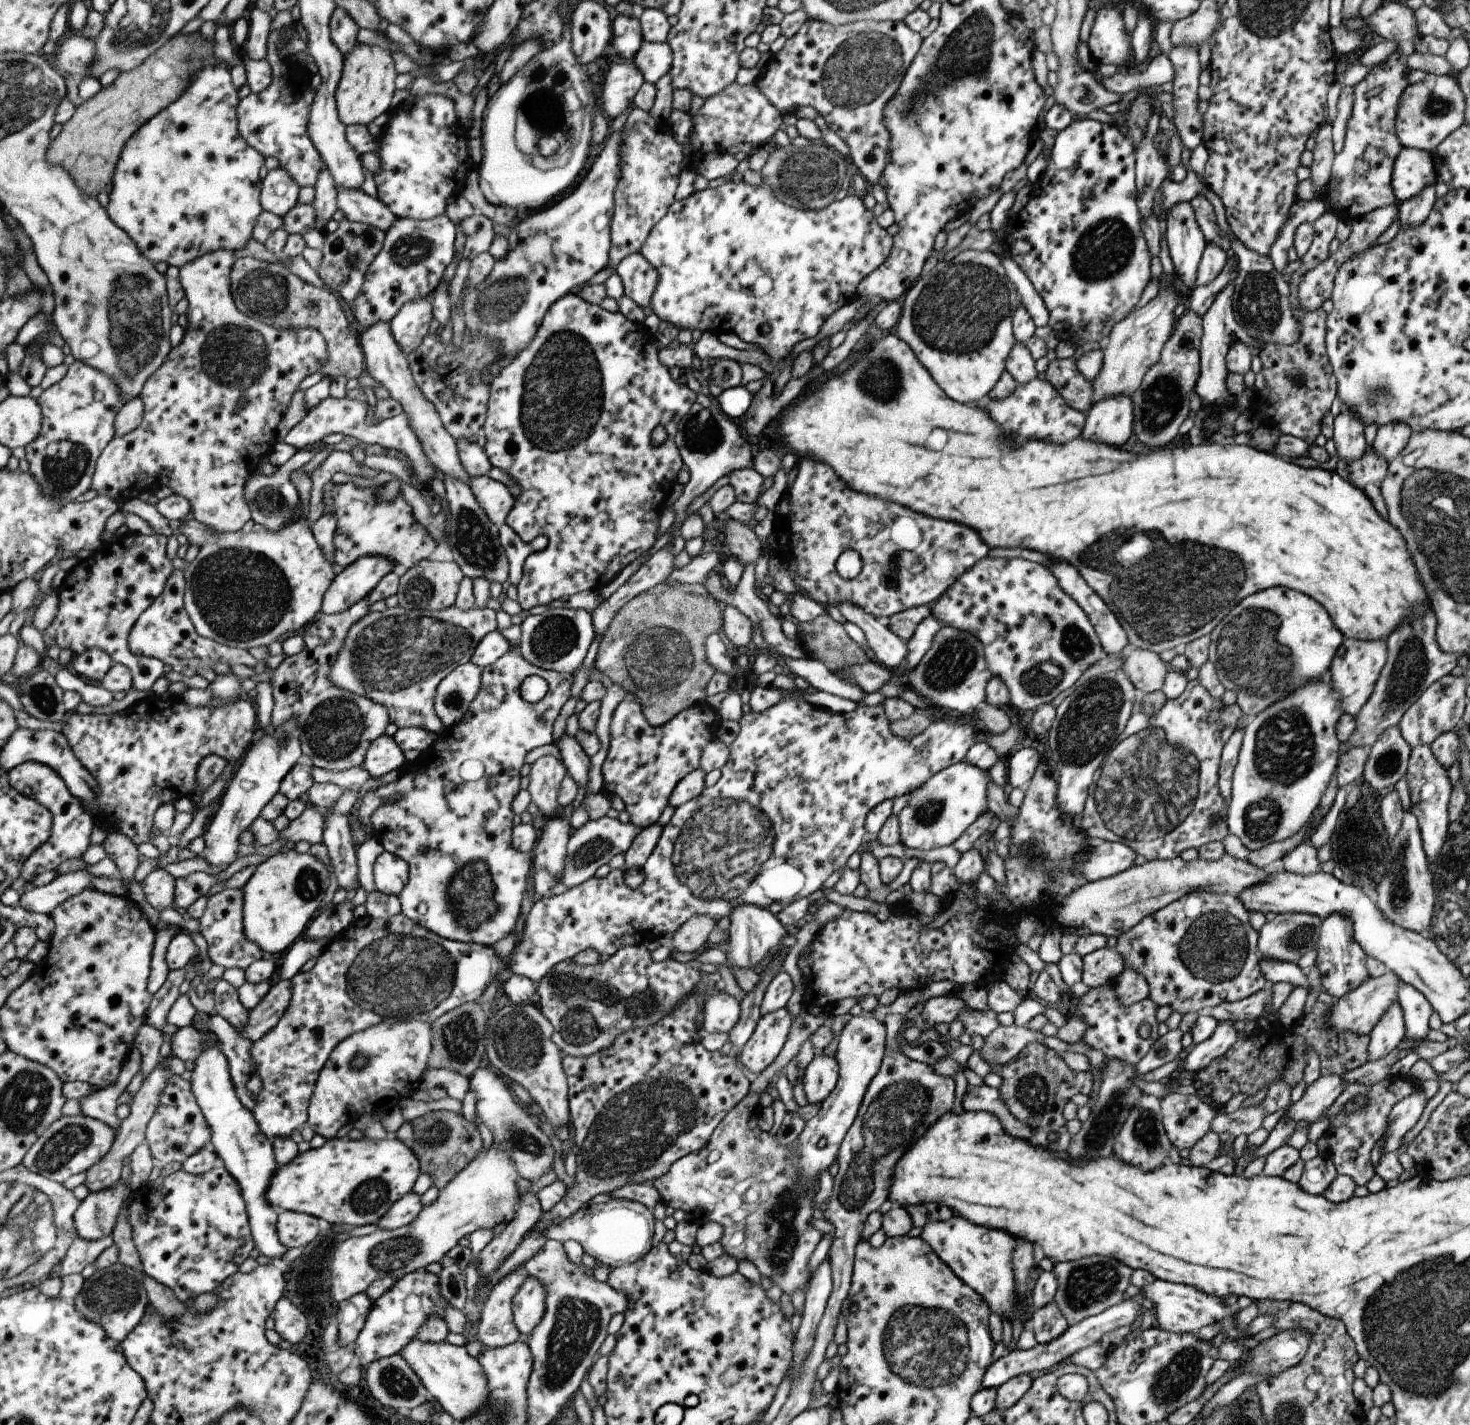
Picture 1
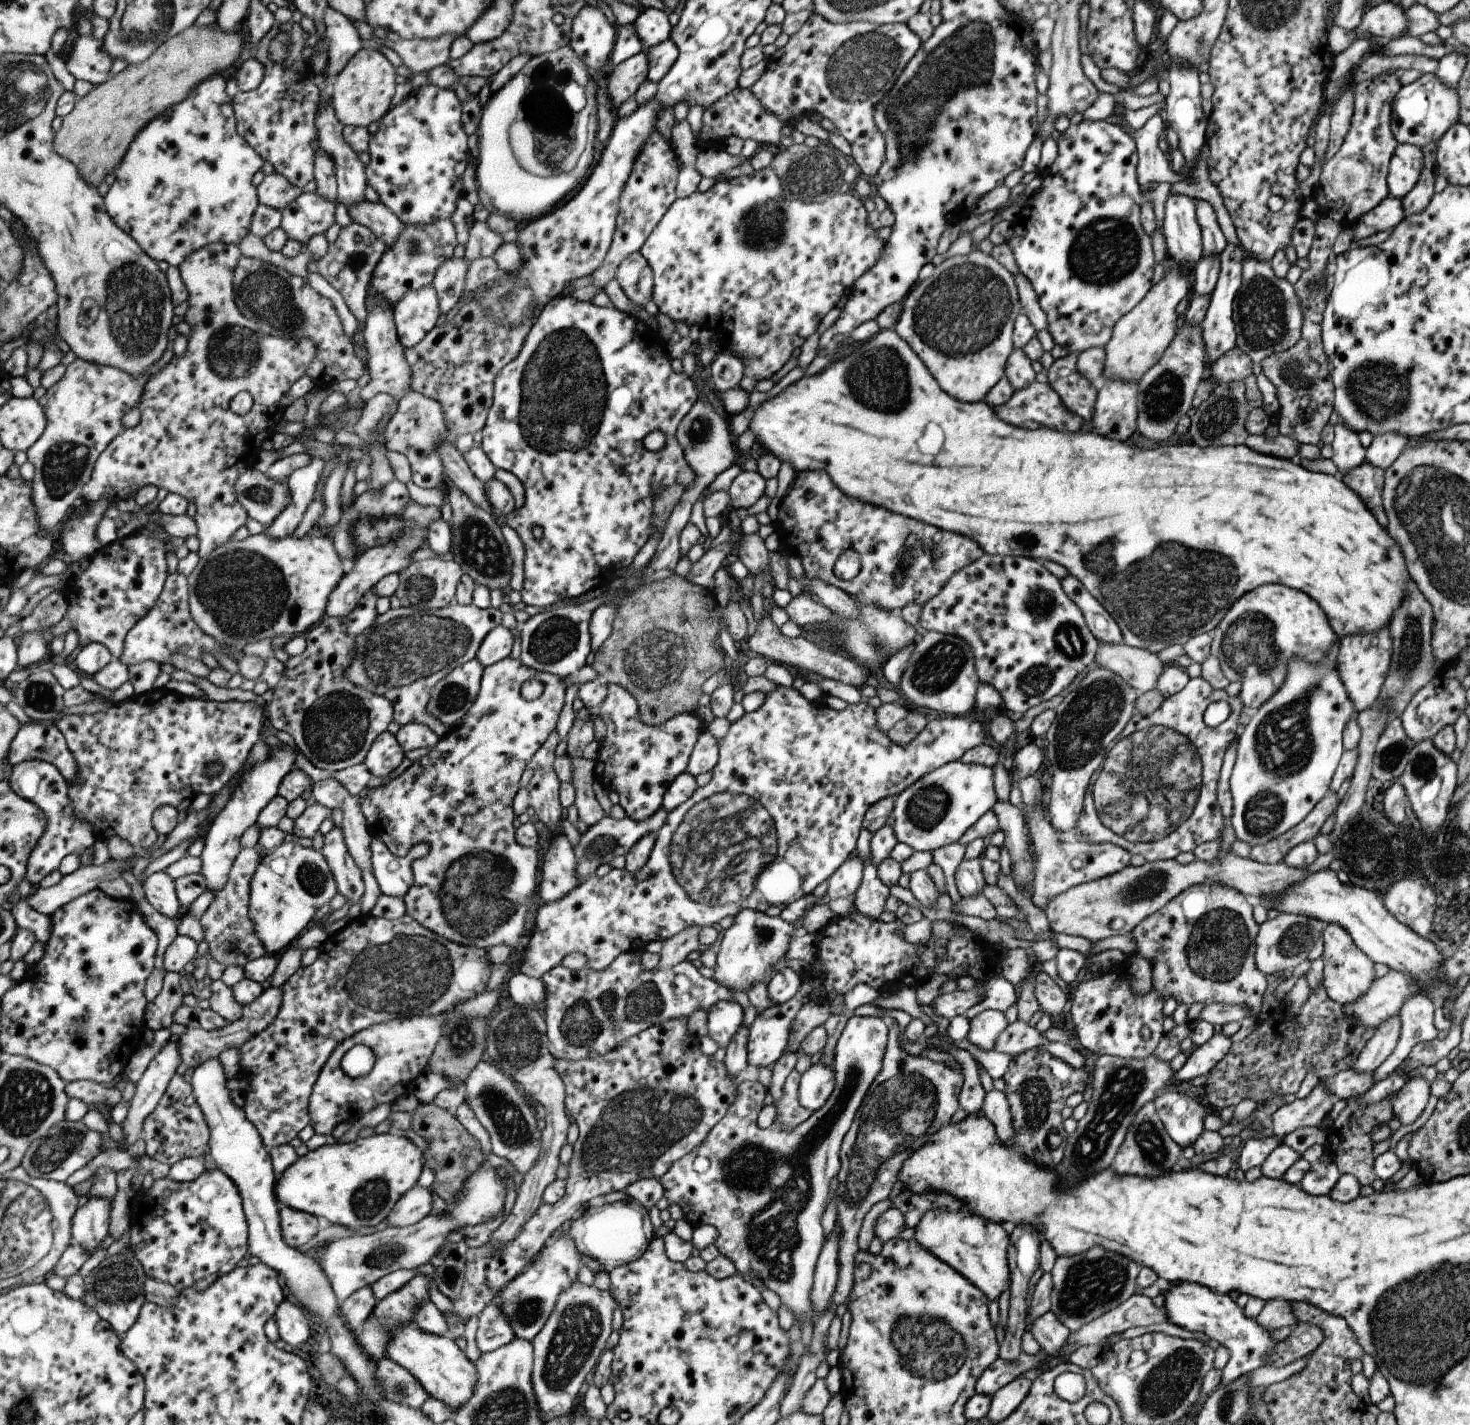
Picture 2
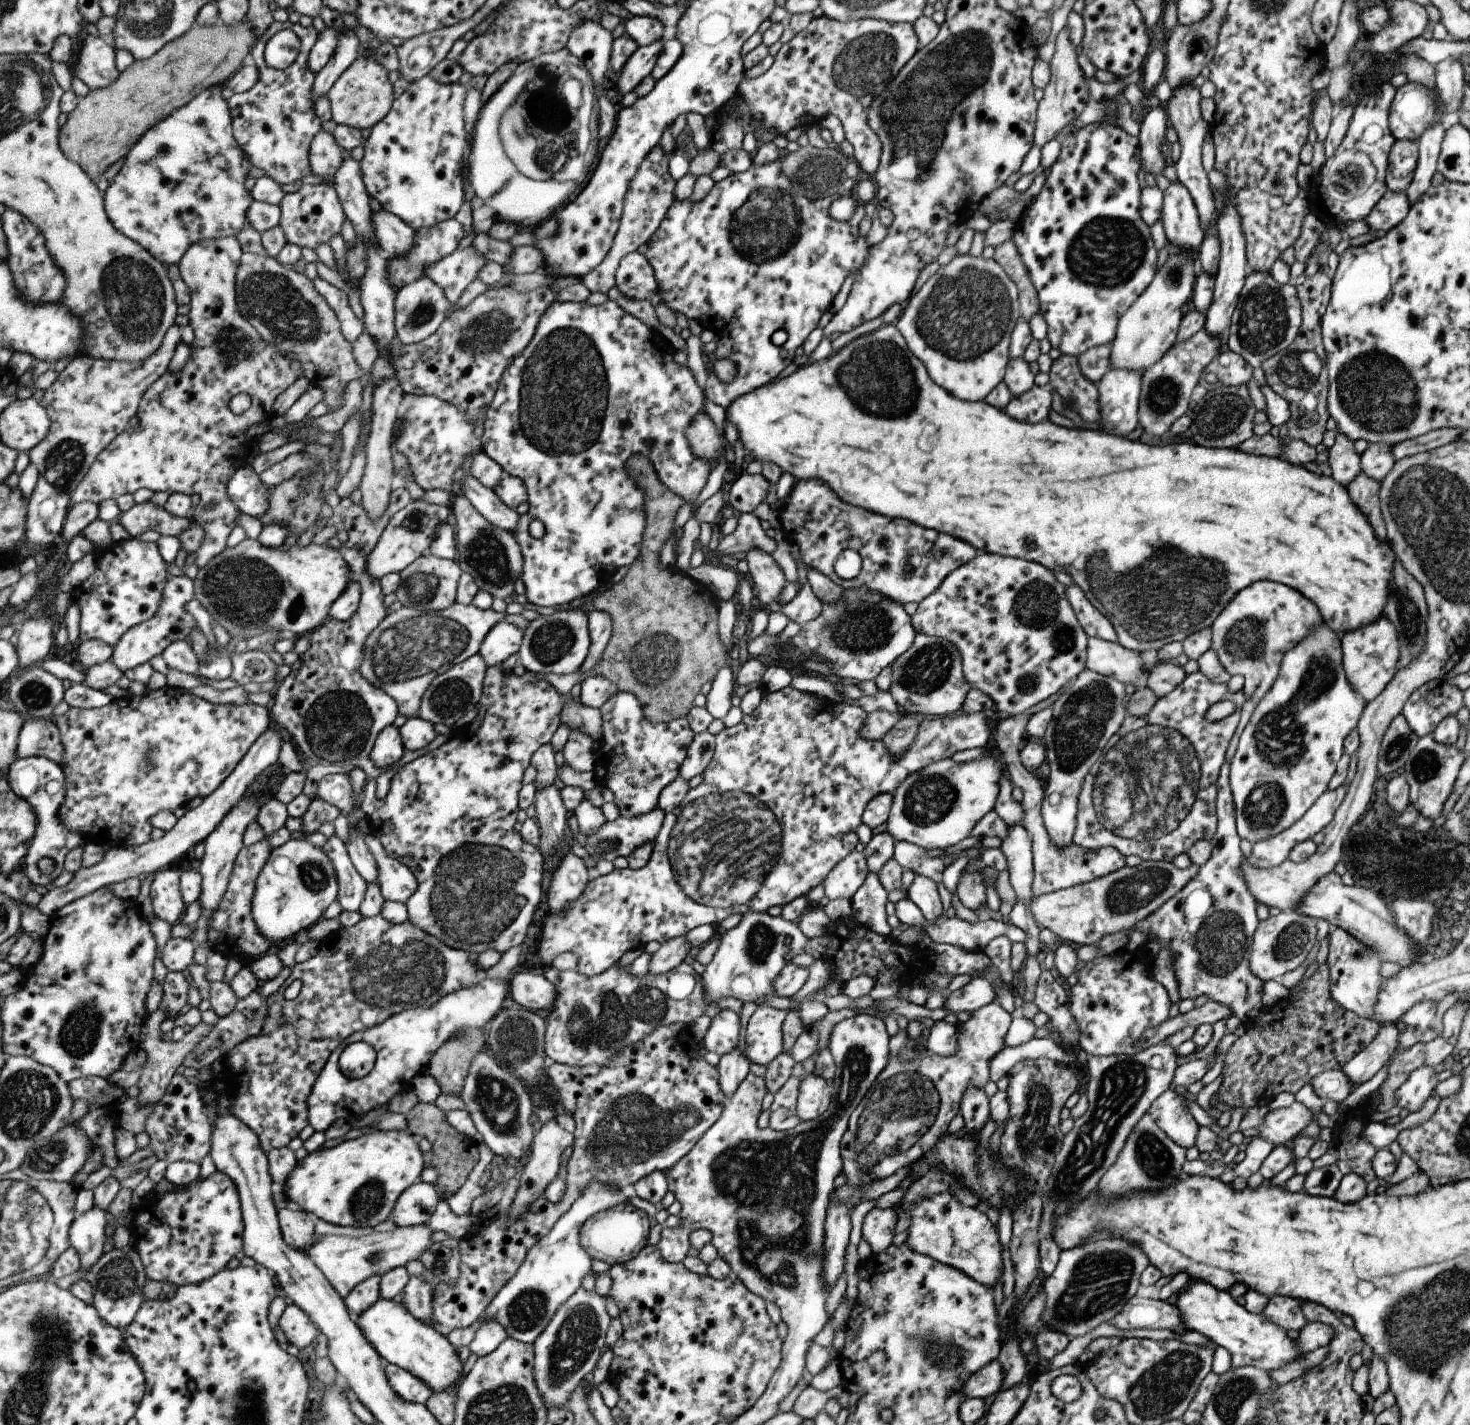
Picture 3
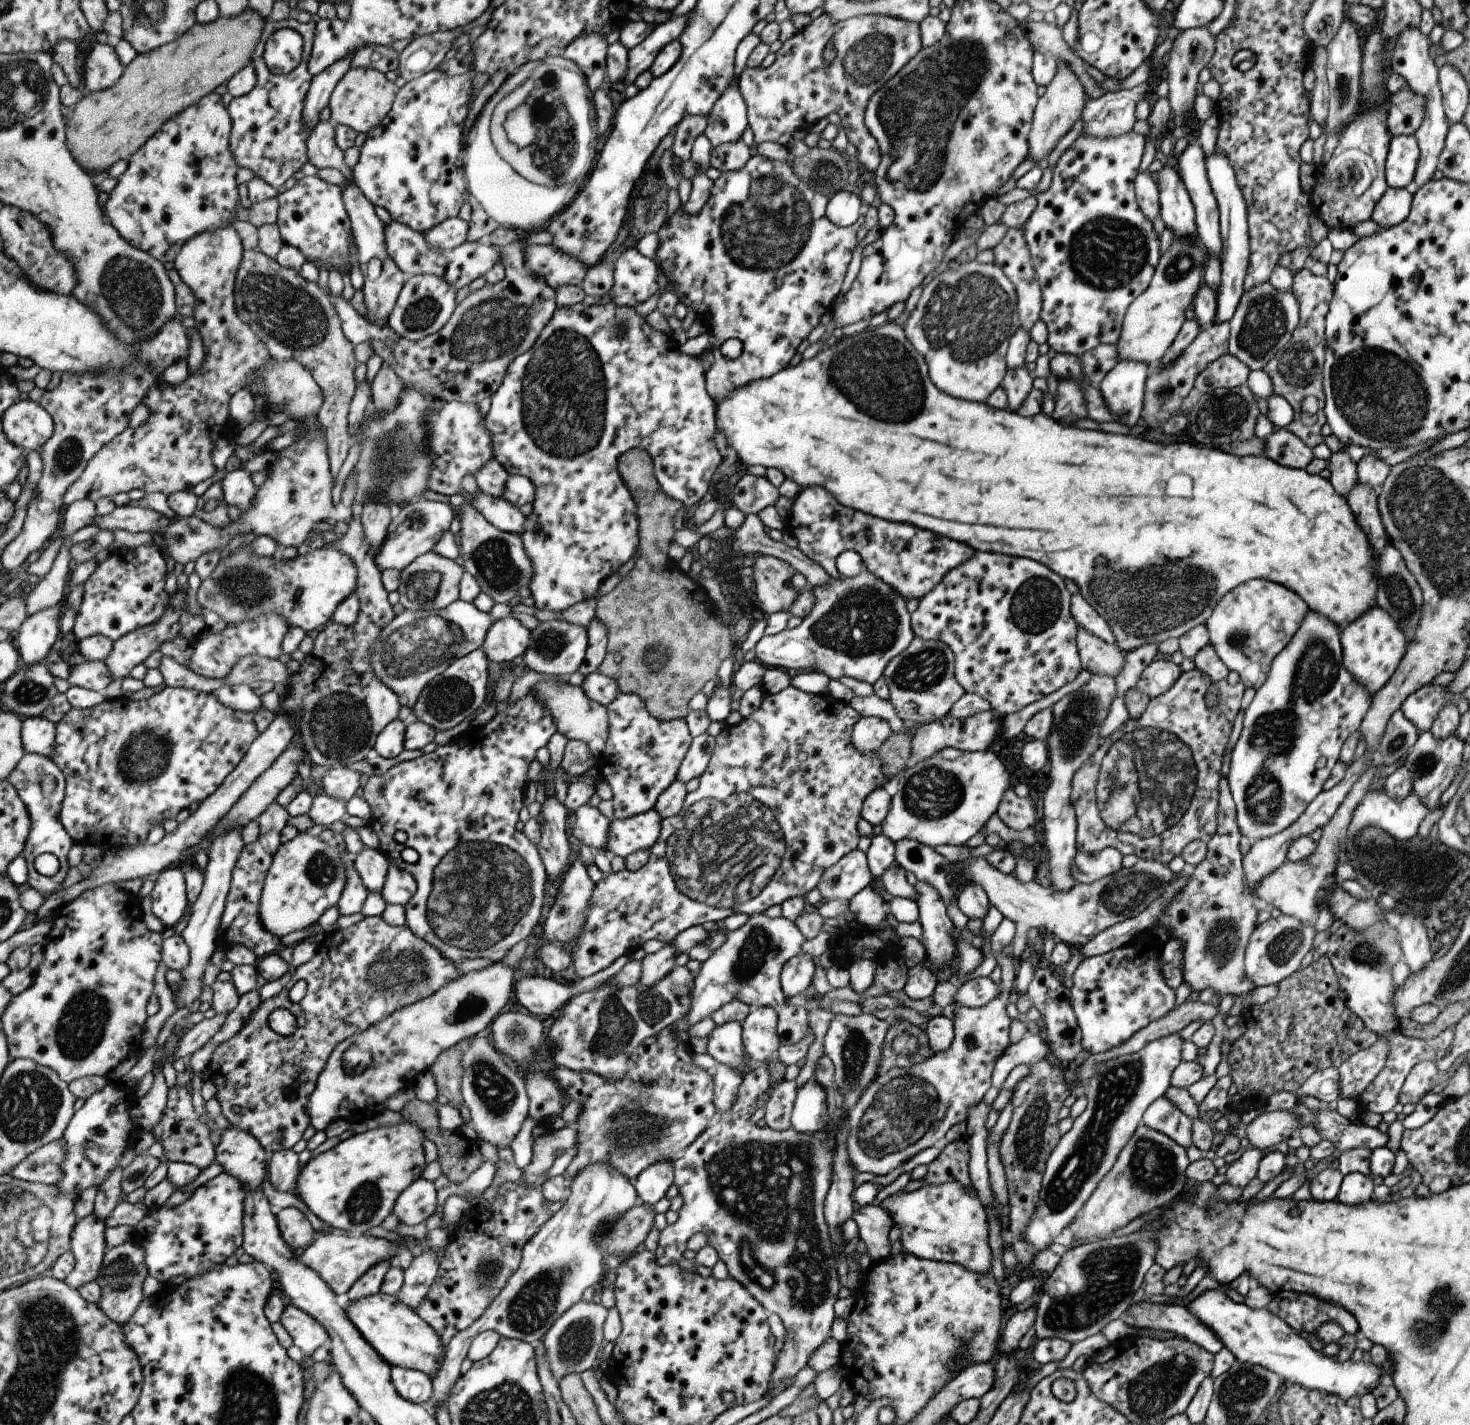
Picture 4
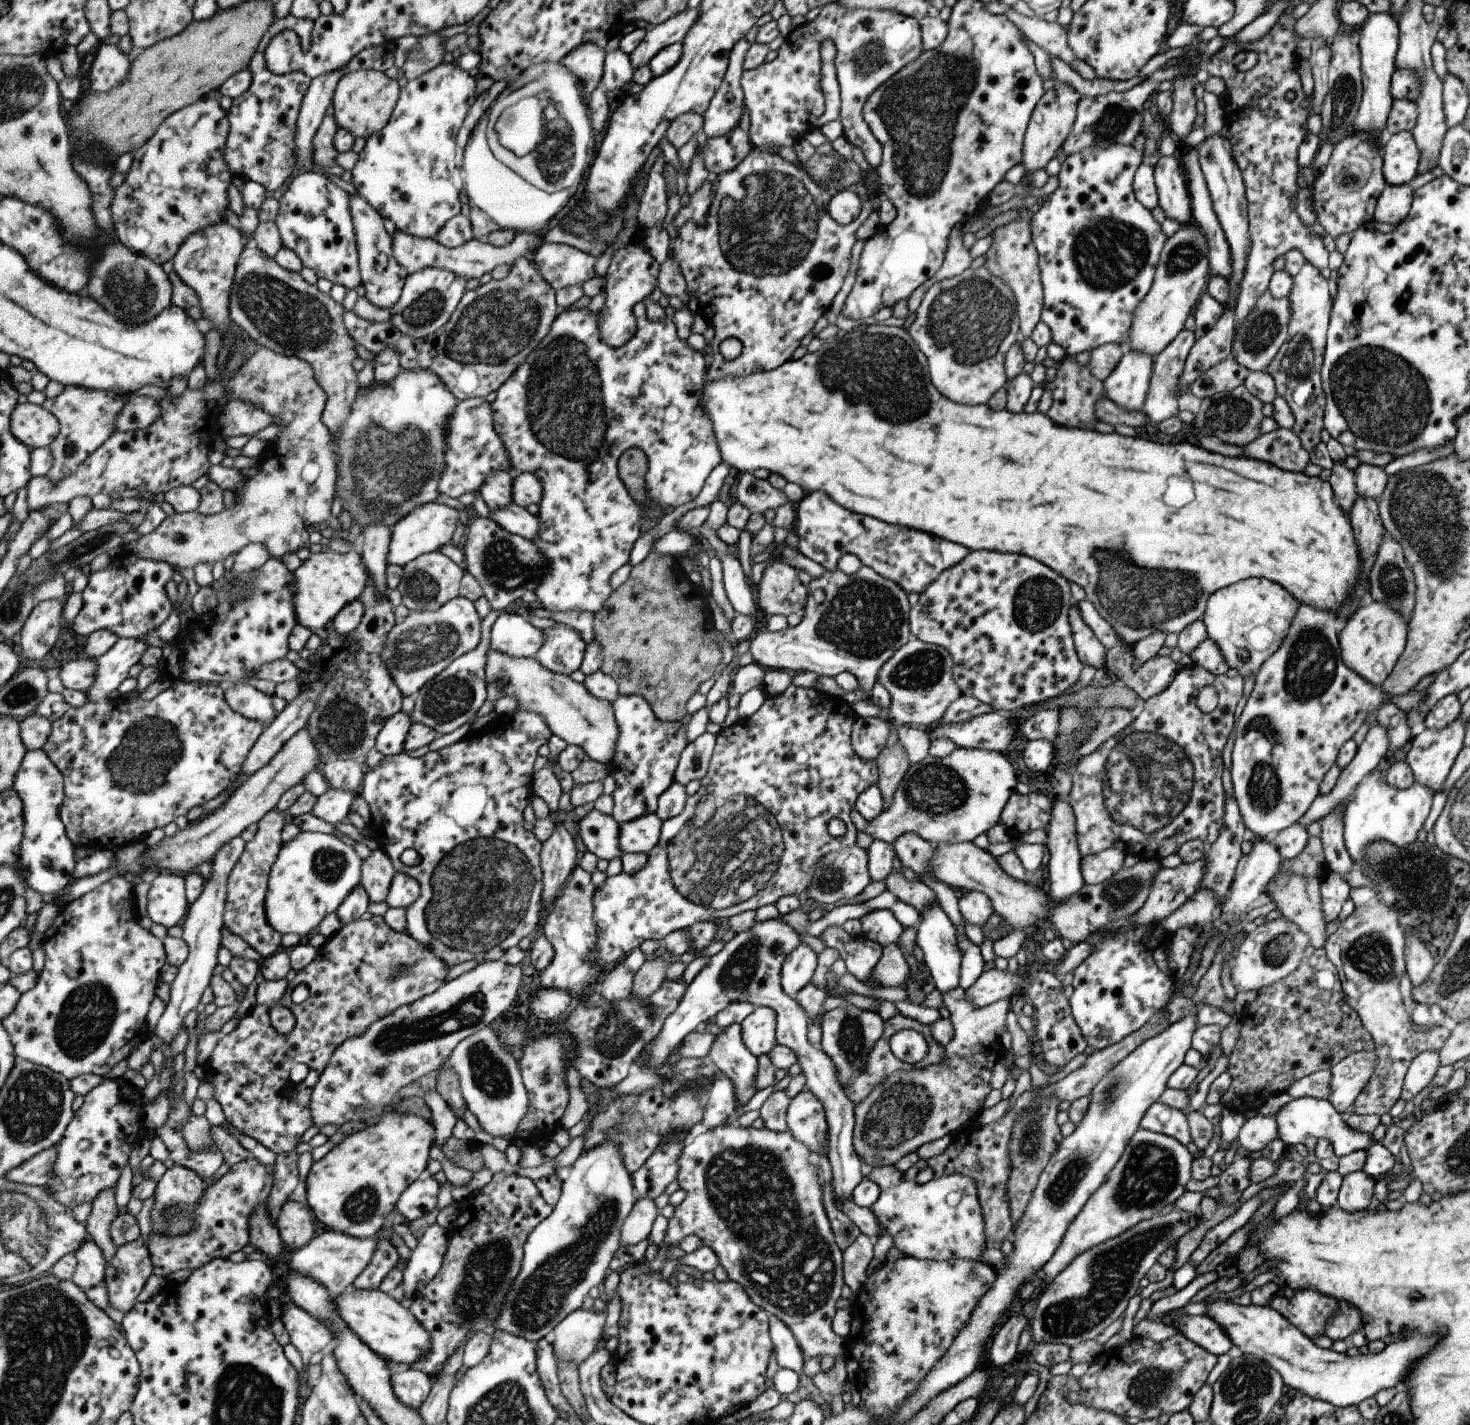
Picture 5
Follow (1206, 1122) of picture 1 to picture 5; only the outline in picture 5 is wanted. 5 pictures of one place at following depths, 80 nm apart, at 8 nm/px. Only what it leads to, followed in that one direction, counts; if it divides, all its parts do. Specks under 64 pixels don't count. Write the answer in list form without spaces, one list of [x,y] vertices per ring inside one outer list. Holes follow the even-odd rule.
[[[1155,1101],[1147,1107],[1139,1126],[1174,1138],[1184,1147],[1191,1141],[1186,1115],[1180,1110],[1161,1104],[1159,1101]]]

